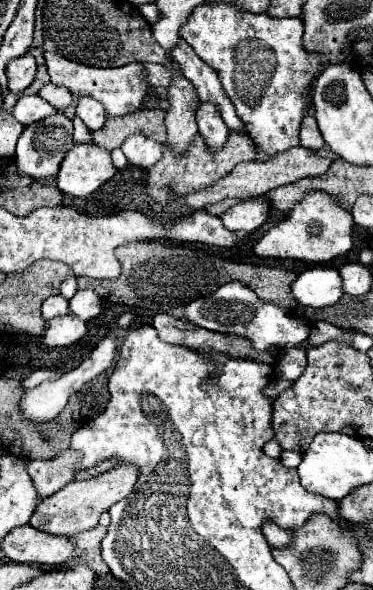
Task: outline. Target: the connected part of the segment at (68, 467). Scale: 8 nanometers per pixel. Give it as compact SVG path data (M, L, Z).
M70 448L58 454L54 460L30 460L26 464L26 472L30 474L34 488L44 500L46 496L52 496L60 488L64 488L68 482L74 480L76 476L76 452Z

